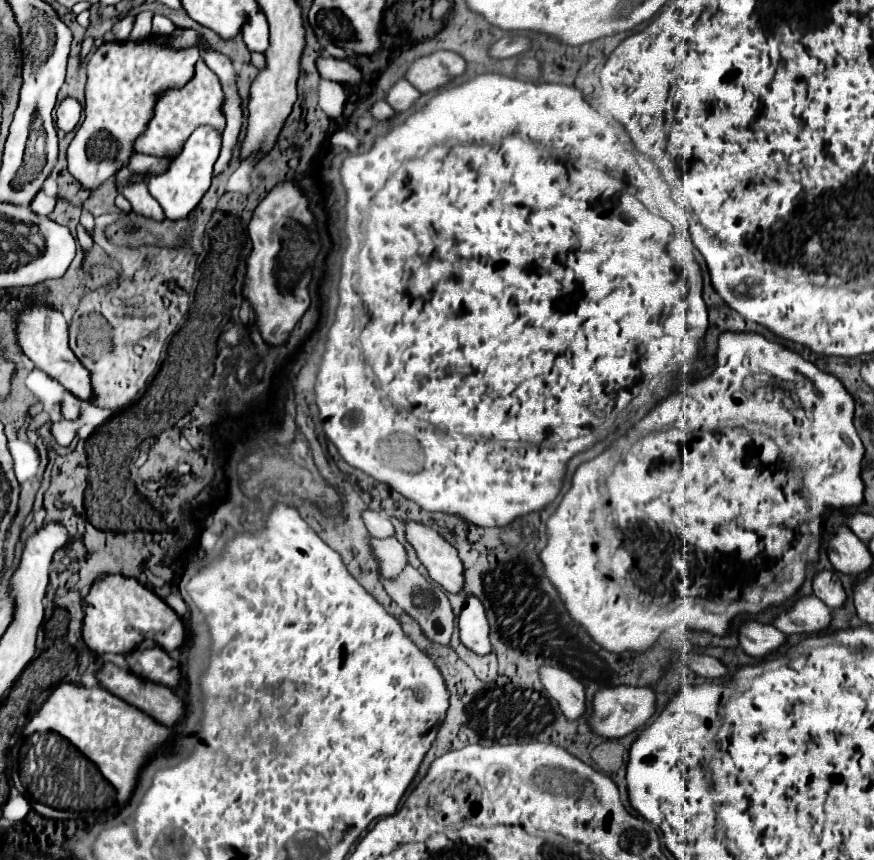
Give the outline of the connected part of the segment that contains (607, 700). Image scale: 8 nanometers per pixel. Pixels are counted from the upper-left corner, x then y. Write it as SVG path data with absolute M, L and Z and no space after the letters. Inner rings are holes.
M632 686L604 688L594 696L594 712L588 722L592 730L600 736L622 738L644 726L654 712L656 712L656 694L650 688L632 688Z

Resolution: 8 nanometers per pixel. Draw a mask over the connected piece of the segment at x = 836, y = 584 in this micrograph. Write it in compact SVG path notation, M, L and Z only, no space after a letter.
M820 572L814 578L814 594L830 608L830 610L838 610L844 608L846 604L846 590L842 586L842 582L838 580L838 576L834 576L832 572Z

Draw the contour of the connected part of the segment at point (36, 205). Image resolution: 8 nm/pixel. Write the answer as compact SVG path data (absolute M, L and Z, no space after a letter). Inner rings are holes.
M38 192L38 196L32 202L32 210L36 210L36 214L40 216L48 216L54 210L54 206L56 206L56 198L46 196L44 192Z

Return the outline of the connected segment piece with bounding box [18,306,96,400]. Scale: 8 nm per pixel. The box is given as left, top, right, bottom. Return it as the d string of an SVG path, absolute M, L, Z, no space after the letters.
M46 306L26 308L18 320L18 342L22 352L50 378L58 380L68 392L72 392L80 400L94 400L90 372L78 362L78 358L68 348L68 322L60 312L50 310Z

